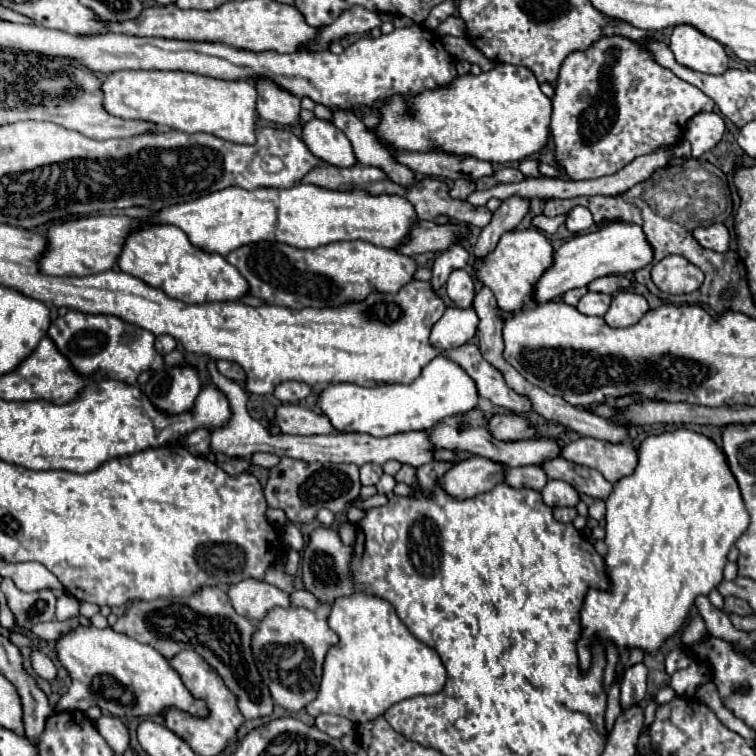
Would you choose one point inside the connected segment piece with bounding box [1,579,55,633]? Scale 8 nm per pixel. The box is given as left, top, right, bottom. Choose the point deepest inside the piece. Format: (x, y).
(28, 609)

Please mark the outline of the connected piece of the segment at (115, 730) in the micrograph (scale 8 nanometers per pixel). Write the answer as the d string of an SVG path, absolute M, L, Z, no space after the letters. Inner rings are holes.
M101 715L93 723L95 723L97 731L101 733L101 737L109 743L109 747L115 753L123 753L129 747L129 729L125 727L125 723L121 719L111 717L111 715Z

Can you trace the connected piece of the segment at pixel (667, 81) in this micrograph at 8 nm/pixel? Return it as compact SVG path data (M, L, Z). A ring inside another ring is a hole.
M603 35L585 51L573 51L561 65L555 95L553 95L551 137L555 141L557 163L573 181L599 179L621 171L633 159L649 155L661 147L677 145L687 121L703 111L713 111L713 101L695 85L679 79L671 69L659 65L643 45L623 35Z

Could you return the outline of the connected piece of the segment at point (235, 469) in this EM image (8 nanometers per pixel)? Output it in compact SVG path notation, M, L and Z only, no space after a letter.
M241 457L241 459L235 459L235 461L227 461L227 463L223 463L223 469L227 471L227 473L233 473L233 475L237 475L237 473L241 473L241 471L247 471L251 465L249 465L249 457Z

